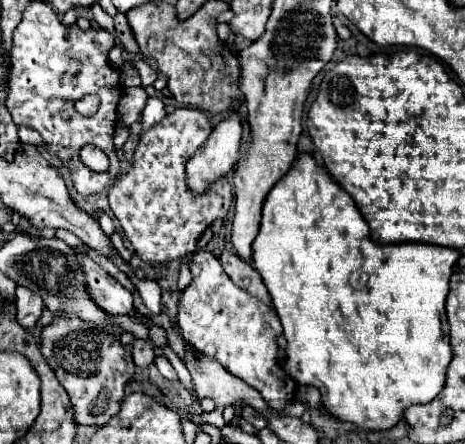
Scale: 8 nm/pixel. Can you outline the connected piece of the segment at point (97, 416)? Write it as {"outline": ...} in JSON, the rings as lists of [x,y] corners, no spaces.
{"outline":[[[55,318],[51,326],[43,328],[41,352],[71,398],[77,424],[103,426],[119,412],[125,384],[131,380],[135,366],[117,338],[79,318]]]}

